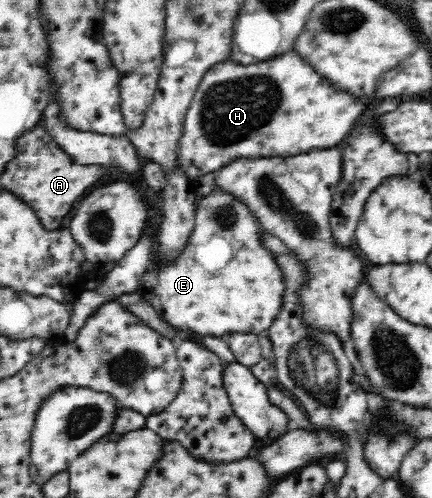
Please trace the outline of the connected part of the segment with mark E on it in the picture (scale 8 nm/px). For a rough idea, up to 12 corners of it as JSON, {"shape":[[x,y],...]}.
{"shape":[[199,196],[176,263],[137,292],[169,325],[270,329],[292,293],[249,205]]}

